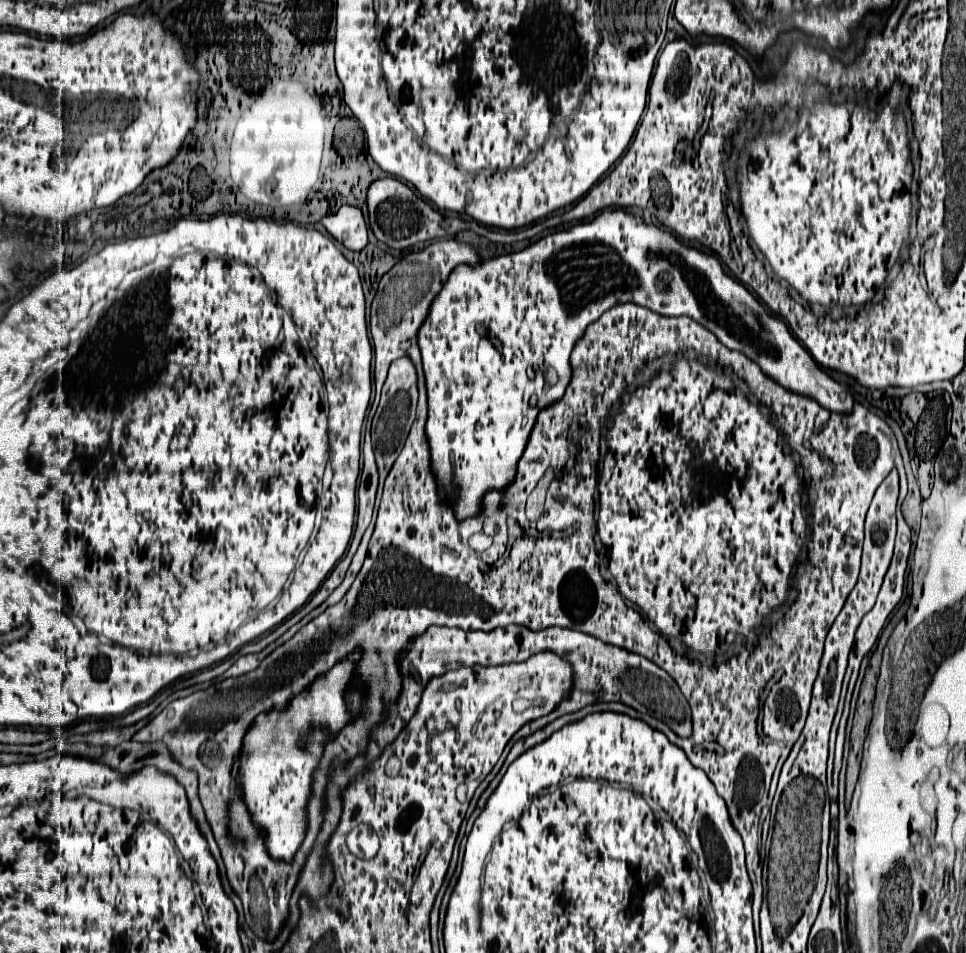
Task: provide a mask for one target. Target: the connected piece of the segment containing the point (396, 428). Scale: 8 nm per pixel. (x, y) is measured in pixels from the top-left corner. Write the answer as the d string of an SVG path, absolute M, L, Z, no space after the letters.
M400 358L400 360L392 362L392 366L390 366L388 378L382 388L380 404L372 418L372 446L374 446L374 454L376 454L376 466L378 466L380 480L386 478L386 474L390 472L394 460L398 458L398 454L404 446L408 430L416 418L416 402L418 402L416 370L414 370L410 358Z

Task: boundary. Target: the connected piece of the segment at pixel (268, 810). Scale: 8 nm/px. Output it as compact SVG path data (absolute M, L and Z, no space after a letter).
M354 648L352 652L348 652L328 672L314 678L314 682L304 692L296 694L284 710L272 708L270 712L258 714L242 740L236 784L242 790L242 798L248 806L252 824L260 832L264 832L264 846L274 862L292 860L304 840L304 832L306 832L306 824L308 824L308 818L306 818L308 800L312 794L314 772L322 760L322 752L328 744L328 736L338 736L340 730L344 728L344 722L356 720L350 706L346 704L346 692L356 690L356 692L360 692L362 698L366 698L366 684L360 680L360 674L358 674L358 664L362 660L362 652L364 650L360 650L360 648Z

